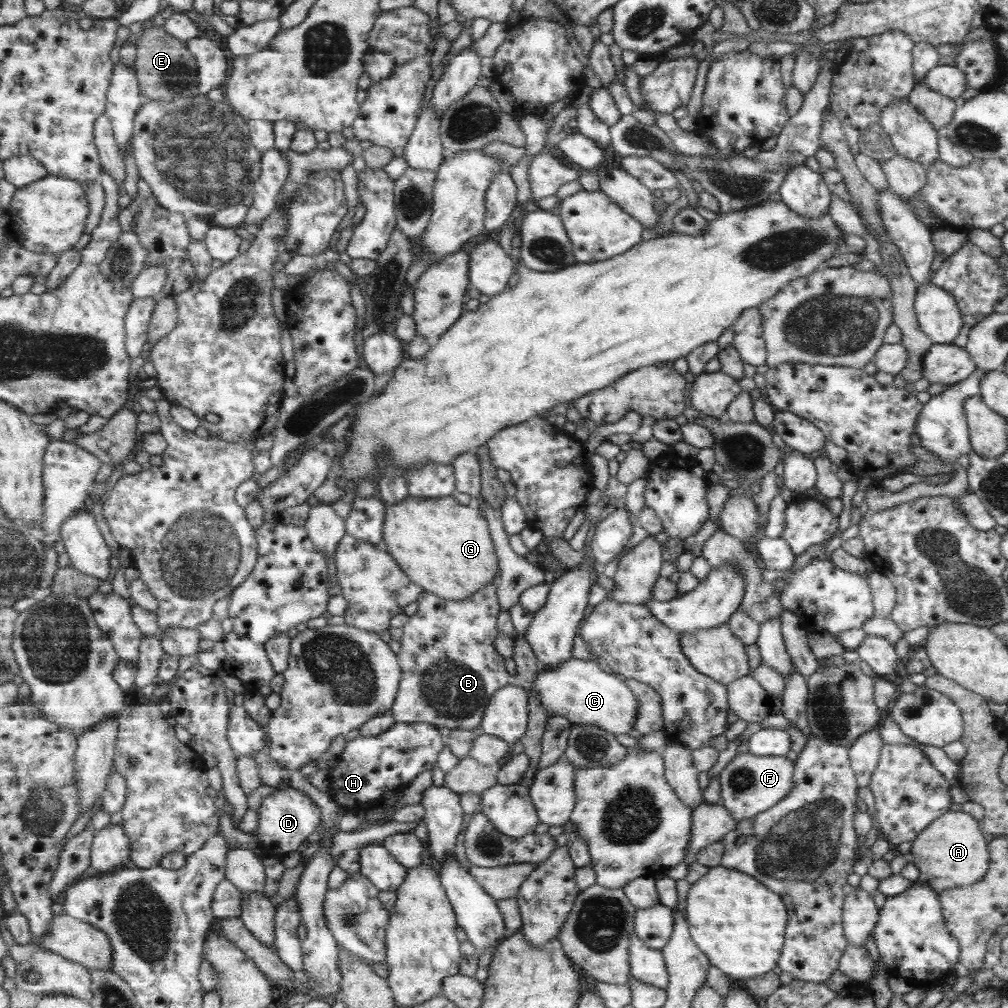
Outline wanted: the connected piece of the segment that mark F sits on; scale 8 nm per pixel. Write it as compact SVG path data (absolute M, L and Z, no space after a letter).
M741 753L726 765L720 772L721 800L720 805L729 809L733 820L741 823L756 818L762 812L773 808L786 797L794 786L794 761L781 756L754 756L754 753Z

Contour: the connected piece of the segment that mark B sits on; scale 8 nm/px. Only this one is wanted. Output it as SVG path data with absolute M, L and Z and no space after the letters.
M498 582L482 588L466 600L446 600L437 593L425 591L419 600L419 611L404 626L405 635L399 660L405 674L402 675L397 703L391 712L397 722L435 724L451 730L476 730L482 726L494 695L501 688L508 687L512 680L512 674L508 671L510 661L502 656L497 647L497 638L501 634L498 628L501 612Z

